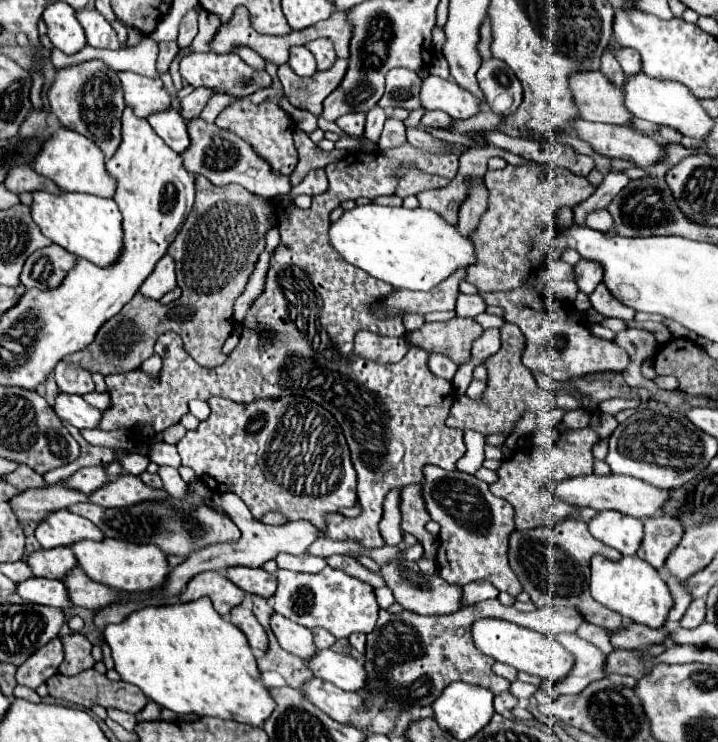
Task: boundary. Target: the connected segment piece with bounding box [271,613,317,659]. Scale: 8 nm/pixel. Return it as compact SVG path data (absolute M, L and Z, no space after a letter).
M277 613L271 615L271 629L273 629L279 645L285 651L289 651L301 659L309 659L315 655L317 647L313 645L311 629L301 627L299 623L293 623L293 621L285 619L283 615L277 615Z

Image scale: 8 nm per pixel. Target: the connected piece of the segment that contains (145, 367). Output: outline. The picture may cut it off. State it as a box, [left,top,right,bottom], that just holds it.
[139,355,161,379]

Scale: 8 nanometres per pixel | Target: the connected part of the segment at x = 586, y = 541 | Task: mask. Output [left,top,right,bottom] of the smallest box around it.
[509,519,623,629]

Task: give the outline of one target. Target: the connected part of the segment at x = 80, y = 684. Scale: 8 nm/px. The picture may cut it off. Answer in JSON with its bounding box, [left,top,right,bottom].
[47,669,147,713]

